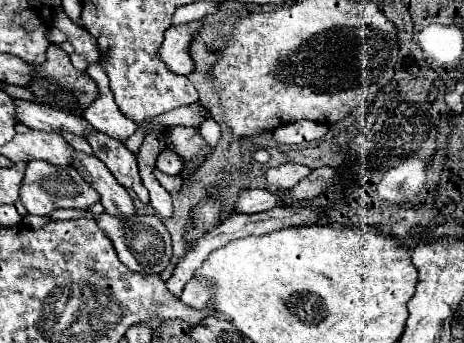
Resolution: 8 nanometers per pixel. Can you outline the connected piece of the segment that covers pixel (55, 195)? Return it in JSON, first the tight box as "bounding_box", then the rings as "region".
{"bounding_box":[19,159,99,215],"region":[[[43,159],[29,161],[25,169],[25,177],[21,181],[19,201],[25,205],[27,213],[31,215],[49,215],[55,209],[71,207],[71,209],[89,209],[93,203],[99,201],[97,191],[87,185],[81,175],[69,167],[53,167],[53,163],[43,163]]]}

